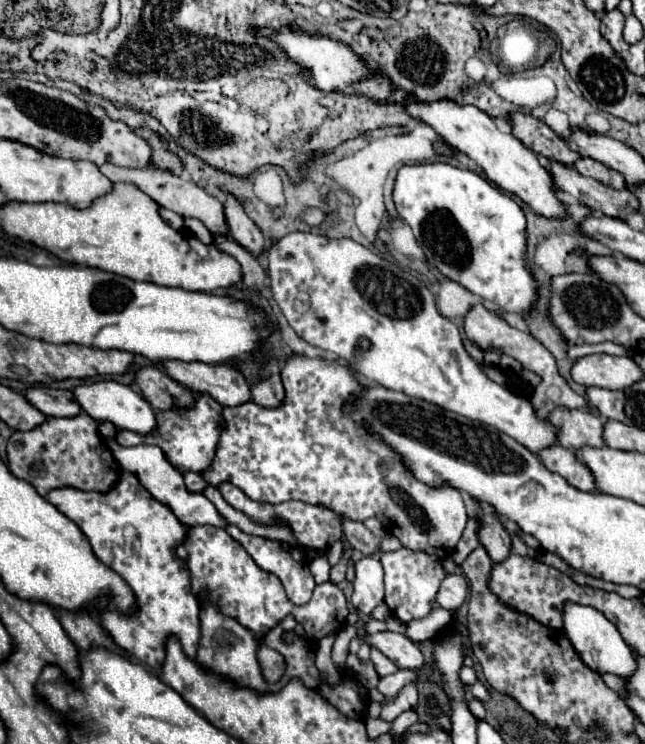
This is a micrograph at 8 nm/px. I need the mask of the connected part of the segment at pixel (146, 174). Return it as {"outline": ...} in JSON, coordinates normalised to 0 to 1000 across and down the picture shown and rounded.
{"outline":[[[163,219],[163,235],[175,246],[203,246],[203,249],[216,251],[237,270],[243,270],[247,276],[253,276],[253,278],[259,278],[259,281],[265,281],[265,284],[271,284],[284,292],[309,294],[330,316],[349,316],[349,319],[355,316],[349,286],[346,286],[346,273],[299,243],[287,243],[287,241],[268,235],[265,230],[247,227],[247,224],[237,224],[237,222],[228,222],[222,227],[197,227],[197,224],[181,224],[175,219]]]}

